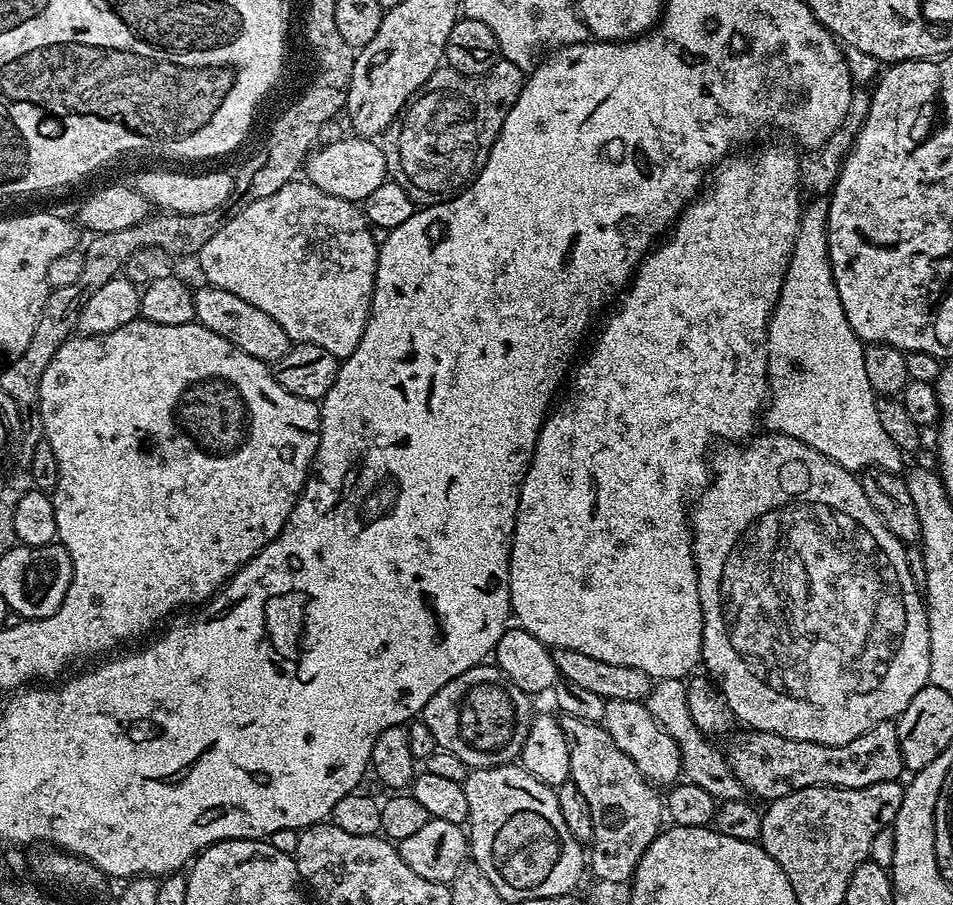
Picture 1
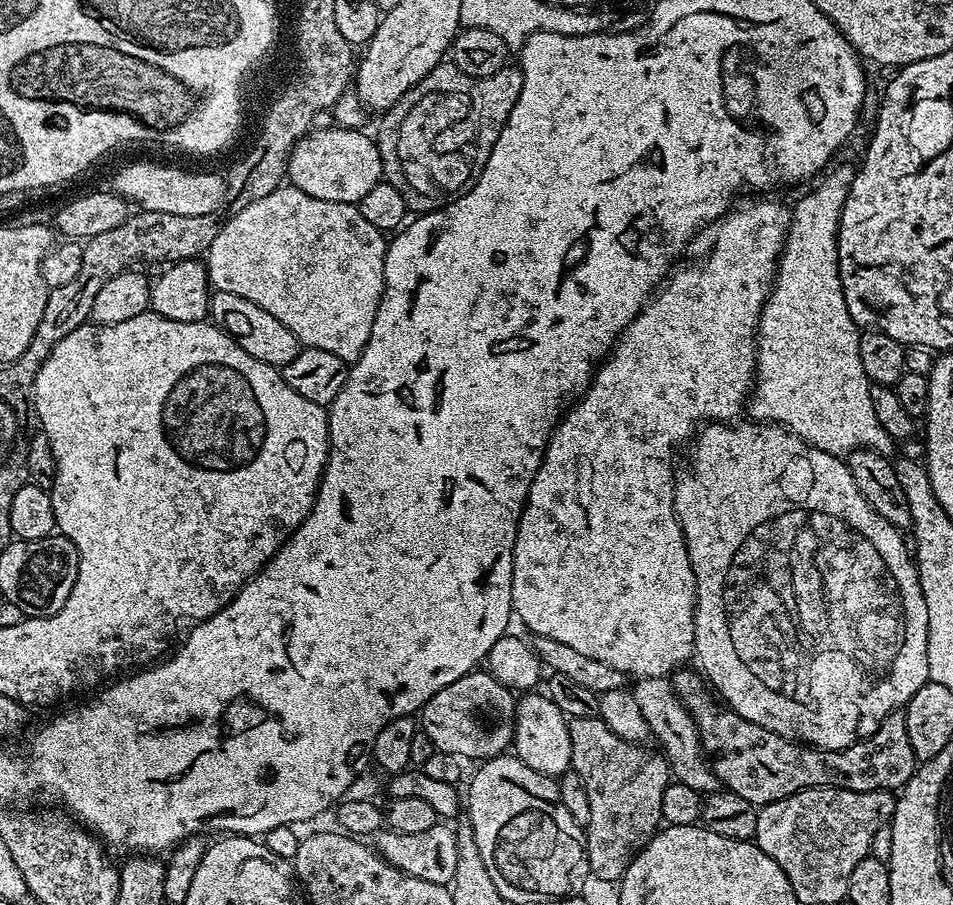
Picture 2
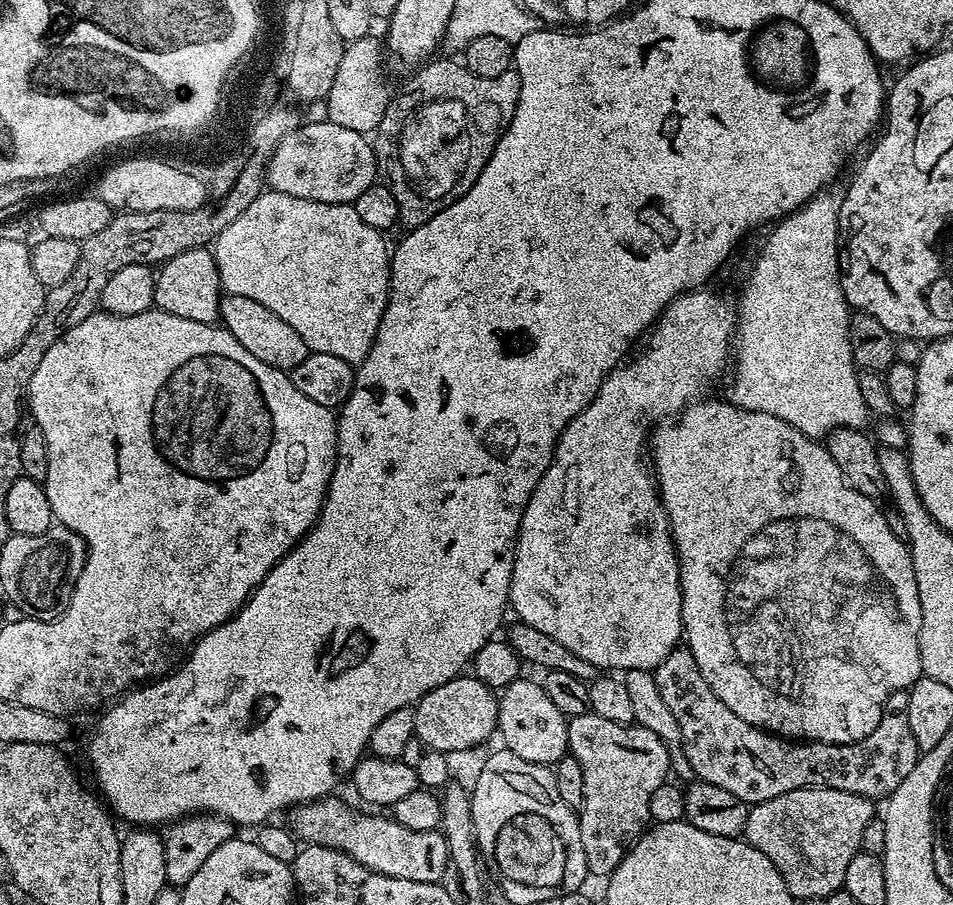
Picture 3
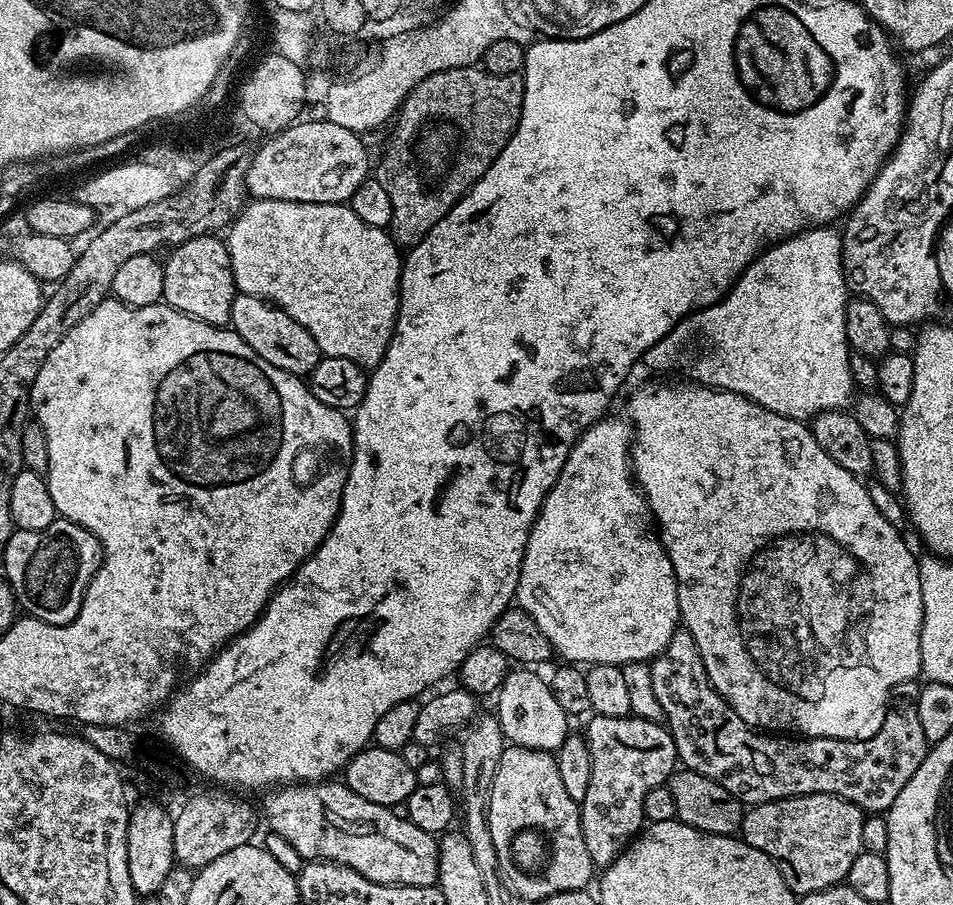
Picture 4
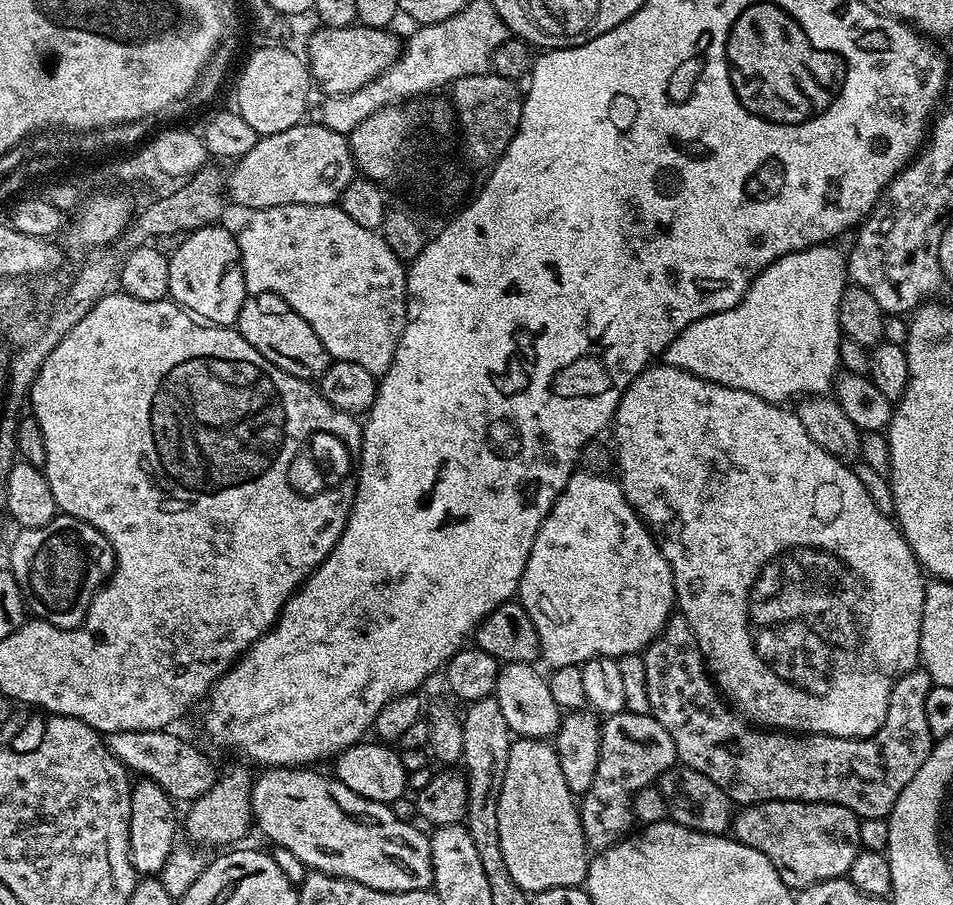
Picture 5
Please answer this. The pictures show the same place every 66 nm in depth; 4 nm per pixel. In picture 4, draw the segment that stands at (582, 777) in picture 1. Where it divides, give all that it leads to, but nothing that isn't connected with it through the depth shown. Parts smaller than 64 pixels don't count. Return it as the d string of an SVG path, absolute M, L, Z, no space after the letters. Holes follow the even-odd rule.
M593 715L582 729L584 745L590 754L590 787L586 798L579 801L582 837L585 838L587 853L597 869L603 870L613 864L632 843L634 837L645 827L644 803L650 790L665 787L669 776L678 768L678 757L674 738L663 723L627 716Z

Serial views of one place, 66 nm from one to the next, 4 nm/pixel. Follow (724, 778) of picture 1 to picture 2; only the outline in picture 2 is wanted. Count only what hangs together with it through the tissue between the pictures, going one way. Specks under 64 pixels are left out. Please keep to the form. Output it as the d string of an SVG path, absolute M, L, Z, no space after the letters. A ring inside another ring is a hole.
M653 676L641 677L633 684L630 688L632 697L634 702L638 702L638 710L642 710L642 718L646 718L651 739L661 744L659 747L664 759L668 761L671 779L701 794L721 791L721 782L701 749L700 731L696 729L692 716L682 706L678 694L674 694L671 681L665 676Z

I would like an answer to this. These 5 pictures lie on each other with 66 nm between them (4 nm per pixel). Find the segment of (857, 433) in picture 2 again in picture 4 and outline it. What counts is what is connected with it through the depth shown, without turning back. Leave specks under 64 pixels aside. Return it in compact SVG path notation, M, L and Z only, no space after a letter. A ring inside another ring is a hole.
M832 226L807 228L805 232L797 232L795 236L772 245L752 261L719 304L701 308L681 320L680 330L697 332L704 339L704 353L700 357L692 356L688 348L676 356L677 337L670 335L661 338L644 355L642 364L652 372L664 372L674 367L677 360L695 383L745 396L758 406L791 420L808 422L823 412L847 409L848 399L852 400L854 396L850 374L852 352L846 338L846 306L850 289L844 275L844 242L841 233L834 229Z

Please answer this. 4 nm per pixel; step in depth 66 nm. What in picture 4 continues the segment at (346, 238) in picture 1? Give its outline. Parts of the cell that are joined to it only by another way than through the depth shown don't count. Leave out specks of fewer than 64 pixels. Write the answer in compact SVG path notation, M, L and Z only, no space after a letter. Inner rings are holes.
M253 199L245 203L240 215L232 221L226 232L226 243L230 254L230 266L234 274L237 293L241 296L253 296L269 304L275 304L298 326L306 326L310 330L310 338L318 342L324 356L334 358L350 358L350 362L360 365L365 370L371 370L386 354L388 343L392 340L392 333L396 331L396 315L400 305L400 269L402 267L402 252L395 240L383 228L366 226L358 214L347 203L327 204L326 202L294 202Z

